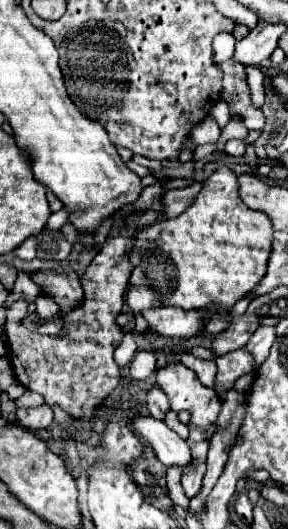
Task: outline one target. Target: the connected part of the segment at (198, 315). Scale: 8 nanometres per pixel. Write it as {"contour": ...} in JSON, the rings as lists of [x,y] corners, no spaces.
{"contour":[[[159,307],[143,311],[149,327],[165,339],[191,339],[205,327],[205,311],[183,311],[177,307]]]}

